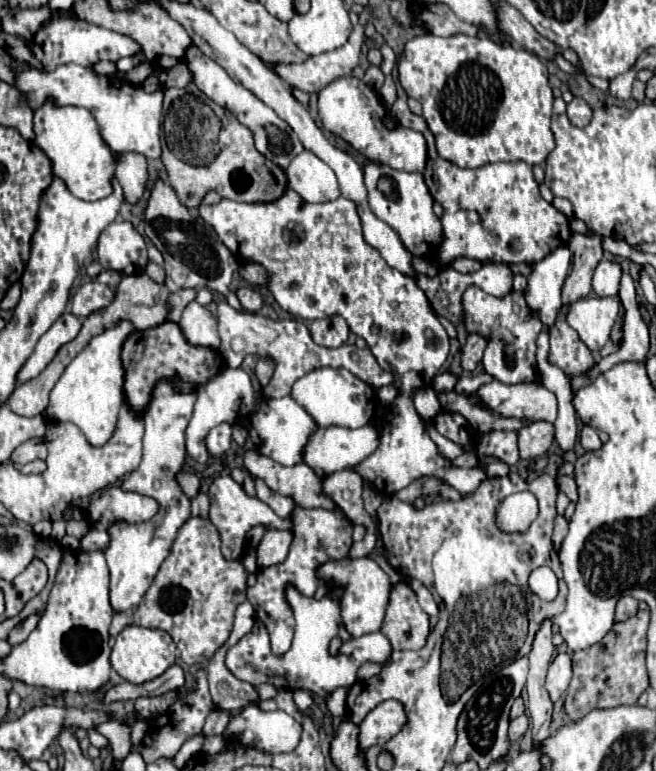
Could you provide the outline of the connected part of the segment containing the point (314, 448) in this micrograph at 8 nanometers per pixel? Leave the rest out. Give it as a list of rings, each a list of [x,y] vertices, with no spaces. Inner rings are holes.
[[[364,425],[358,429],[346,429],[346,427],[318,427],[312,435],[310,441],[306,443],[302,461],[320,477],[328,477],[330,473],[354,467],[362,463],[374,449],[378,447],[378,431],[374,425]]]

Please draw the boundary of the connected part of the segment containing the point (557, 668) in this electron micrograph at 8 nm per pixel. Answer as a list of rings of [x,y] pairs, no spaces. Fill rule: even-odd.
[[[560,653],[552,663],[550,663],[550,669],[548,669],[548,677],[546,677],[546,691],[550,693],[550,699],[556,703],[568,683],[570,683],[570,677],[572,677],[572,663],[570,663],[570,655],[566,653]]]

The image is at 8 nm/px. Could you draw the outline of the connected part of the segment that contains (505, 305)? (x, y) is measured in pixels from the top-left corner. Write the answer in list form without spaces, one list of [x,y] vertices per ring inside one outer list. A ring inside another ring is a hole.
[[[468,289],[464,293],[464,325],[468,333],[480,333],[488,337],[488,347],[482,359],[484,371],[496,381],[506,385],[534,383],[536,381],[536,337],[548,330],[540,319],[534,319],[526,303],[514,303],[512,295],[494,297],[480,289]]]

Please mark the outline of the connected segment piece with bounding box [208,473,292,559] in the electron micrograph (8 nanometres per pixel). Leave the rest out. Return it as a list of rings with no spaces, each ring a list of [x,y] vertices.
[[[220,473],[220,475],[214,477],[208,495],[210,495],[210,521],[220,531],[222,555],[226,559],[240,559],[242,545],[244,545],[244,537],[250,531],[250,527],[254,527],[254,525],[266,525],[266,529],[290,529],[290,525],[292,525],[288,519],[280,519],[258,497],[246,495],[246,491],[242,489],[242,485],[236,483],[228,473]]]

